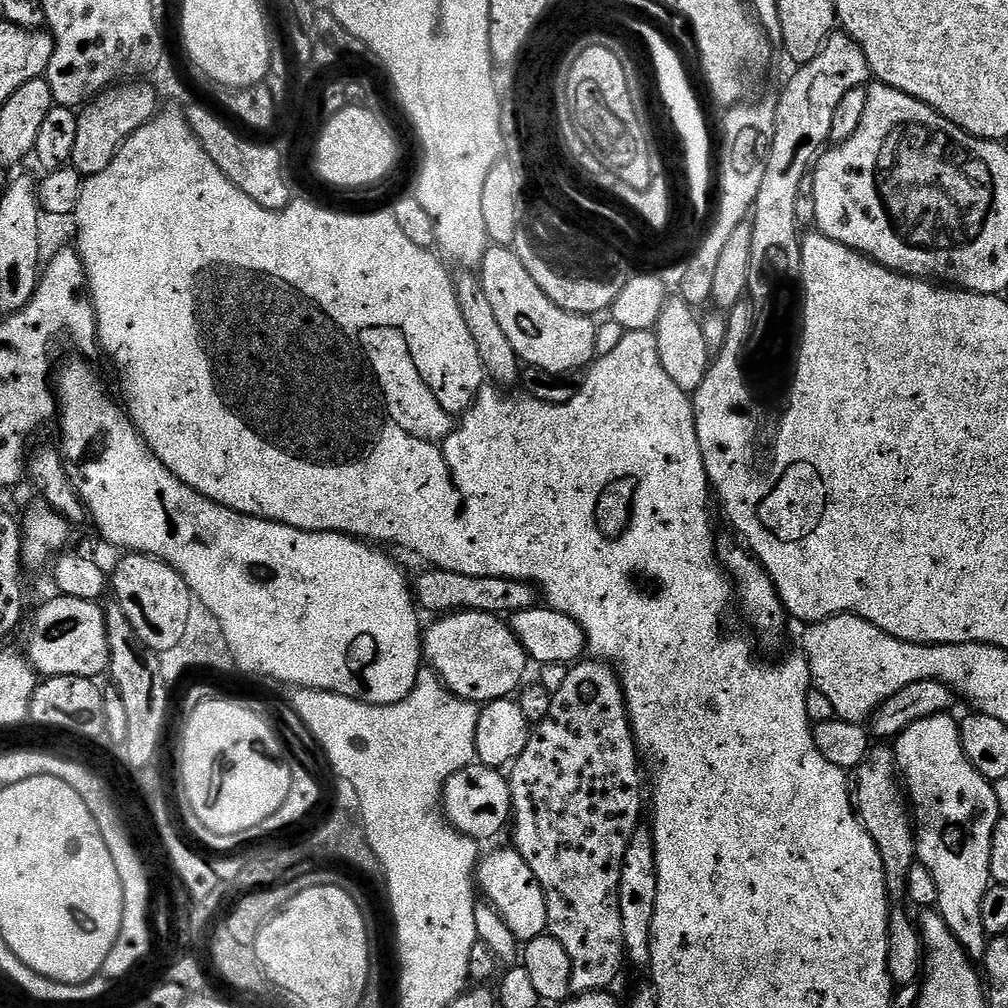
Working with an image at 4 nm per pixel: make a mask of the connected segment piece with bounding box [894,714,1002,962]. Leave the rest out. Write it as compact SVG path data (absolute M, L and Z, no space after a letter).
M948 714L924 716L895 737L896 766L914 809L916 854L919 863L924 864L926 870L930 870L930 874L934 874L934 882L938 886L940 917L944 919L946 926L950 926L950 934L958 938L958 942L973 961L980 962L984 958L986 943L980 911L982 898L992 880L990 846L994 838L994 826L1002 819L1002 812L1000 800L992 789L995 788L993 781L987 780L985 776L978 774L978 770L974 770L970 758L966 758L966 750L962 750L960 725L950 717Z

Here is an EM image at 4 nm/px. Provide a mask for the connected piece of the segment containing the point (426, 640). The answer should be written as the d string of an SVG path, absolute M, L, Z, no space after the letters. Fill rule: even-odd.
M461 611L433 620L436 621L429 628L427 625L422 636L422 656L449 692L485 706L492 700L511 697L521 687L530 661L512 632L511 623L485 612Z

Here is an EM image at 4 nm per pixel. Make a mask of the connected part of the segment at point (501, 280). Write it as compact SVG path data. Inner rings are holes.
M489 247L480 263L478 275L490 307L498 318L498 326L502 326L506 338L510 338L510 346L514 346L524 364L533 364L535 368L551 372L575 372L593 363L597 321L592 321L595 319L591 315L567 312L554 306L554 302L542 294L538 282L530 278L526 266L522 266L518 254L511 247Z

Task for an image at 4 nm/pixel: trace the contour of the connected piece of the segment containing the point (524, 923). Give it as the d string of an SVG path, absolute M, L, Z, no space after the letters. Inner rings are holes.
M515 847L500 848L481 859L474 877L483 899L502 914L506 926L514 930L516 939L527 942L545 935L548 931L548 911L546 910L546 894L534 878L534 870L526 866L526 858L518 854Z

